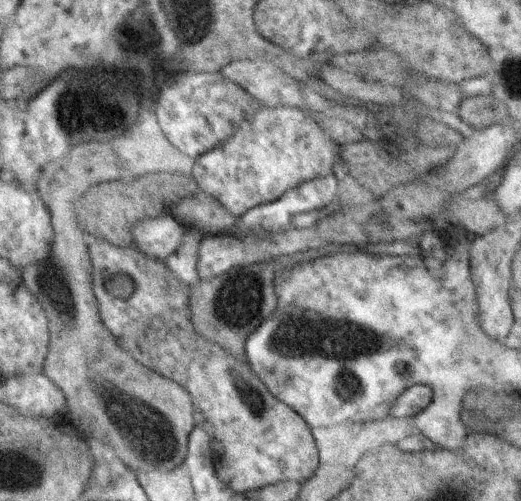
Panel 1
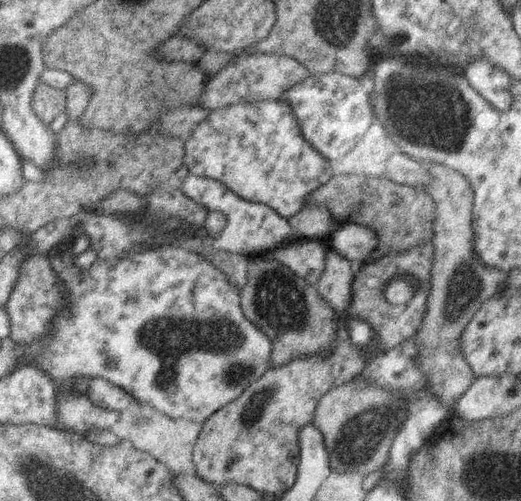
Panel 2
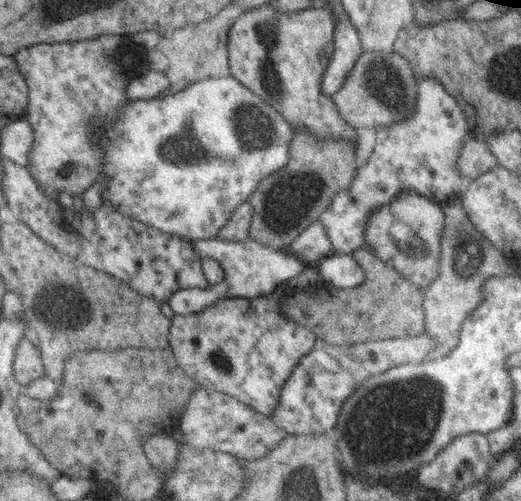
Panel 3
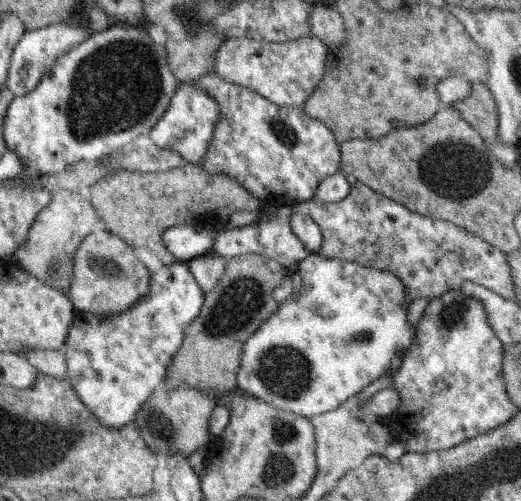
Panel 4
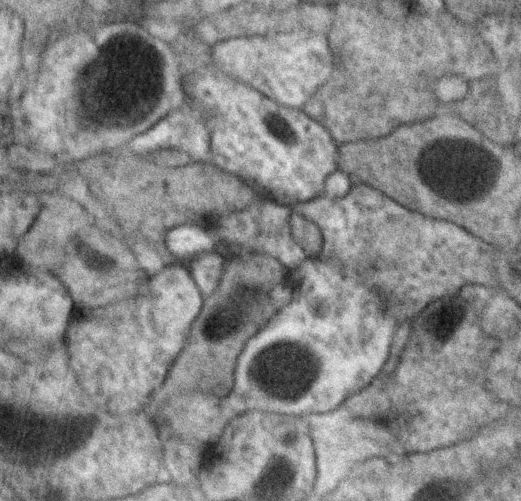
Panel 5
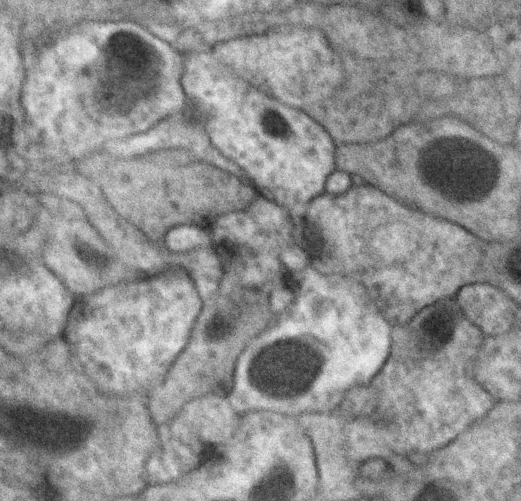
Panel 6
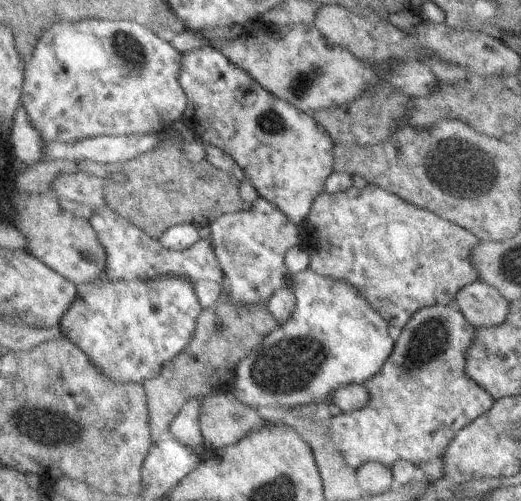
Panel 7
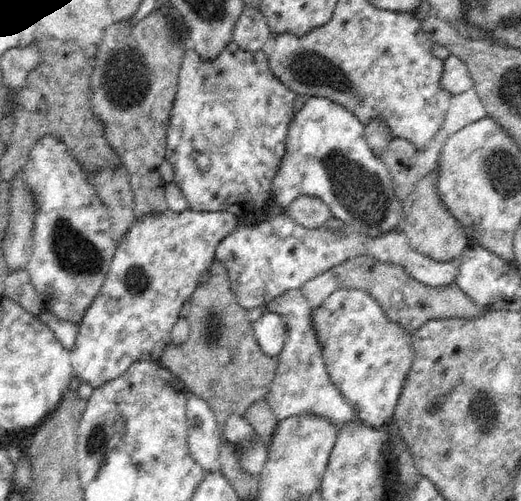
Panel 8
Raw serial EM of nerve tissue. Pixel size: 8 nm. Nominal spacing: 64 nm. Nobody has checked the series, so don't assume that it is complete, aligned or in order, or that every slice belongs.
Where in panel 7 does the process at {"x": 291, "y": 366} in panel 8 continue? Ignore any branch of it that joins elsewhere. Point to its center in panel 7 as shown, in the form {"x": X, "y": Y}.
{"x": 132, "y": 256}

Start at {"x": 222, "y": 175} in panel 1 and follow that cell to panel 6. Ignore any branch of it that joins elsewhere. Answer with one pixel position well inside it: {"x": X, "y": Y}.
{"x": 287, "y": 157}

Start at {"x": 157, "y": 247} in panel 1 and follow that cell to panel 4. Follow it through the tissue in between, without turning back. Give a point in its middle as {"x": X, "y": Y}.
{"x": 187, "y": 241}

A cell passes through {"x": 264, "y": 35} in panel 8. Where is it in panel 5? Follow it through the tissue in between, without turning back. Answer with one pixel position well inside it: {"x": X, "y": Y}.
{"x": 501, "y": 315}

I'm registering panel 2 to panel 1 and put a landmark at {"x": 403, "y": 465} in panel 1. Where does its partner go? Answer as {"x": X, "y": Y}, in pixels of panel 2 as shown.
{"x": 108, "y": 459}

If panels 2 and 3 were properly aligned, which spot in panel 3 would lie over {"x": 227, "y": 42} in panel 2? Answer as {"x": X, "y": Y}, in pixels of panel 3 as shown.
{"x": 195, "y": 451}

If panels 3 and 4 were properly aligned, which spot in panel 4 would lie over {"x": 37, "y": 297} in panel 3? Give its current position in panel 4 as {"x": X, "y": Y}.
{"x": 477, "y": 177}

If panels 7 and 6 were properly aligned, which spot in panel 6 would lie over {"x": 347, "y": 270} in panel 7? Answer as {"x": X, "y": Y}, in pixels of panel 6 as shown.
{"x": 347, "y": 270}

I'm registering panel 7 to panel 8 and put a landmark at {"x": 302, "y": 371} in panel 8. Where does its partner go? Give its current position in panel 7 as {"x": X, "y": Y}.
{"x": 133, "y": 258}

